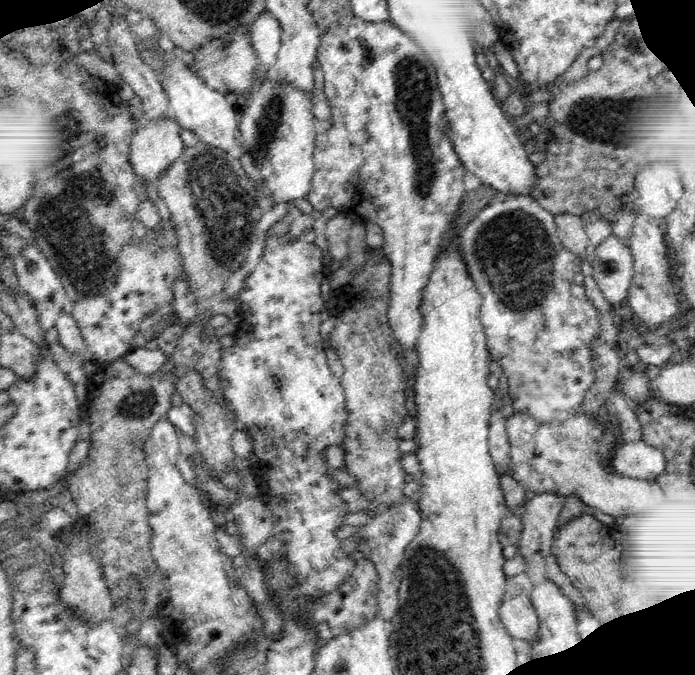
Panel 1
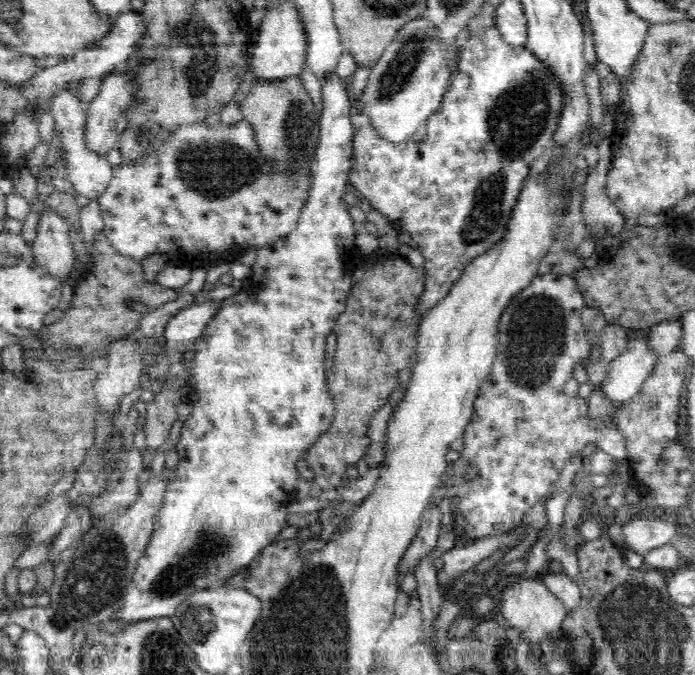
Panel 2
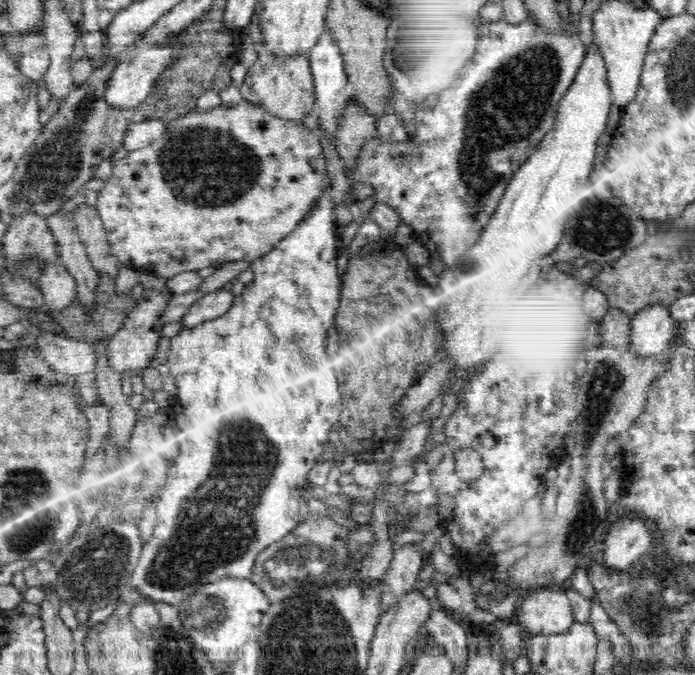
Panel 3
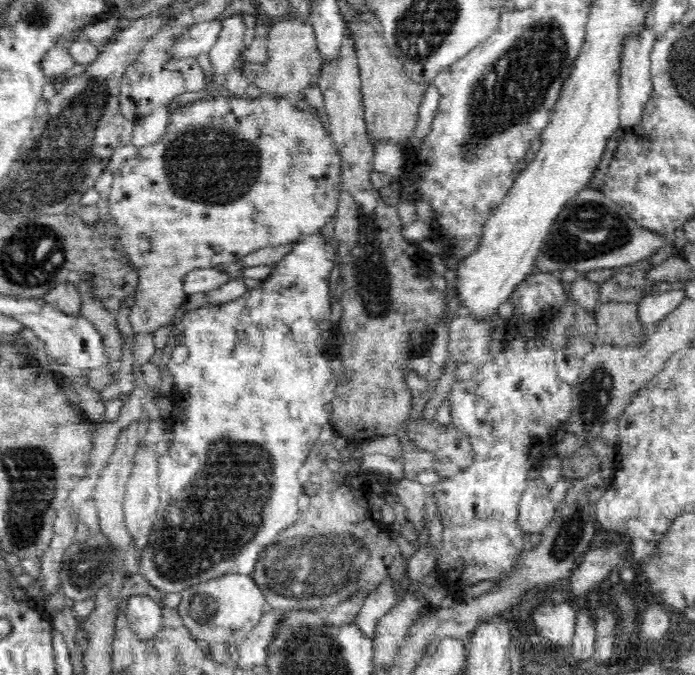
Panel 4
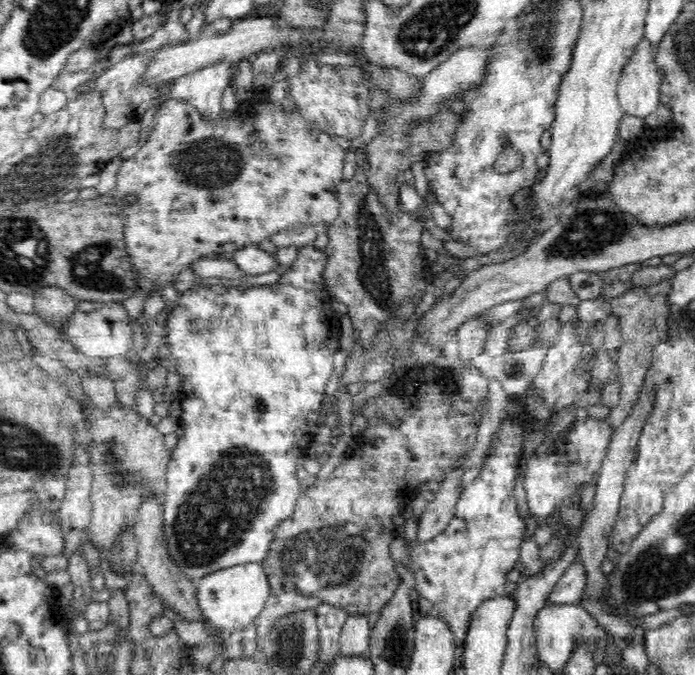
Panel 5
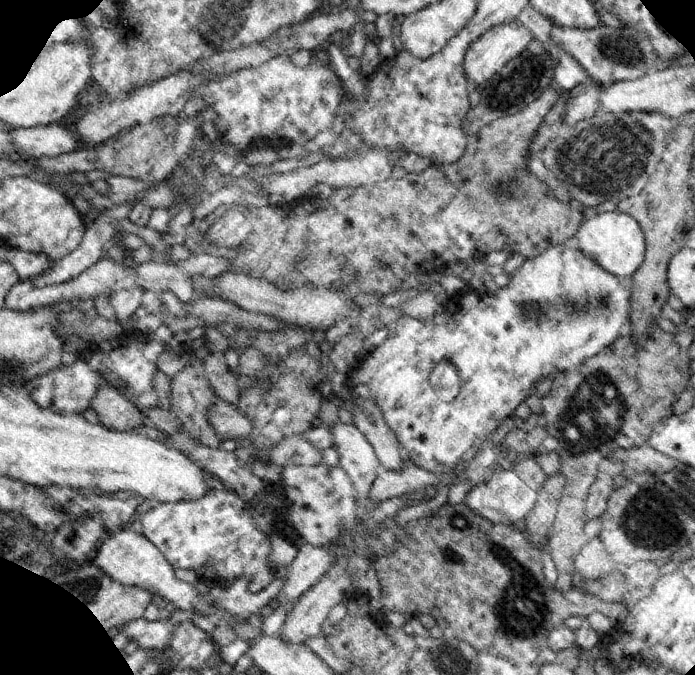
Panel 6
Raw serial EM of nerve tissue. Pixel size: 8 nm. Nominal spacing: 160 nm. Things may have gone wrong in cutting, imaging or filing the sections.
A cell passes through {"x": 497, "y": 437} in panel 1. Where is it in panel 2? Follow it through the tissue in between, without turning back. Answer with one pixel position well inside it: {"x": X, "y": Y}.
{"x": 426, "y": 539}

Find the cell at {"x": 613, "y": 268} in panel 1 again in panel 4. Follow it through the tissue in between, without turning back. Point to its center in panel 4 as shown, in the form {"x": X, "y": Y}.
{"x": 652, "y": 309}

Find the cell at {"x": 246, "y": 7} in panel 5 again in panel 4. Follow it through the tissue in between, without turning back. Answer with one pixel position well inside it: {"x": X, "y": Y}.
{"x": 197, "y": 40}

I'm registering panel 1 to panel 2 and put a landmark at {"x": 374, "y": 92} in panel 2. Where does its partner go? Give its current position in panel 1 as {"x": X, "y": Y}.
{"x": 263, "y": 105}

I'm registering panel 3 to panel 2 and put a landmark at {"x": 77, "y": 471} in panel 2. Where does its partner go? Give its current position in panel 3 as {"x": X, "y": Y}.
{"x": 73, "y": 474}

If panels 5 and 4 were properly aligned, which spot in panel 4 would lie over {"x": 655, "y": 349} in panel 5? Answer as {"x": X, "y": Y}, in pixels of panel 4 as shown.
{"x": 651, "y": 351}

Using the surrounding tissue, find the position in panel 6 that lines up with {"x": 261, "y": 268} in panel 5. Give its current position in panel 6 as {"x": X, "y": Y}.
{"x": 372, "y": 443}

